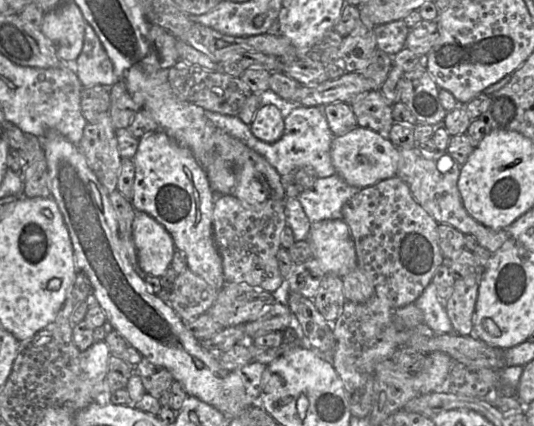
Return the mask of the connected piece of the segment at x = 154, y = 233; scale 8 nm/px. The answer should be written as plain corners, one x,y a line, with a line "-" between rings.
136,211
132,230
138,266
148,275
162,277
176,250
171,235
163,225
142,211

